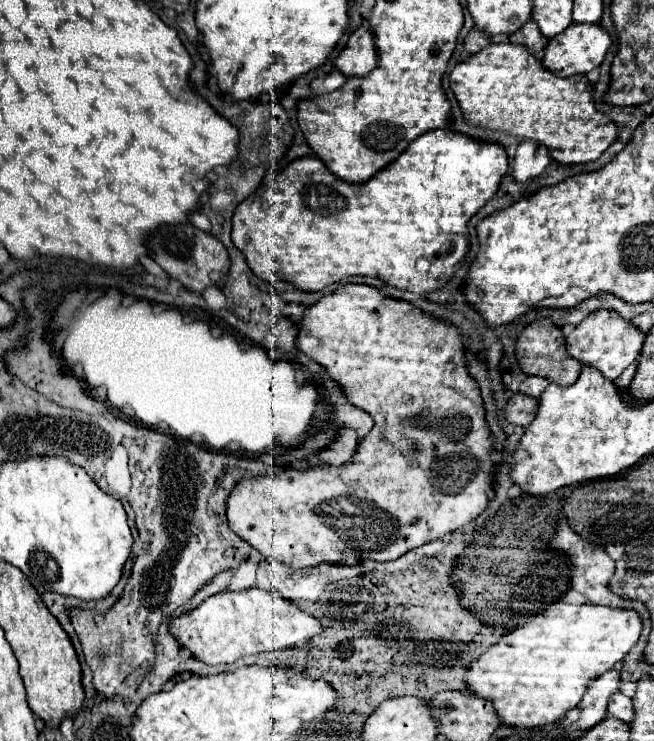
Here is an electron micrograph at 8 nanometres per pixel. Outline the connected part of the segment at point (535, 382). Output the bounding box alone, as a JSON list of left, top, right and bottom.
[519,376,549,396]

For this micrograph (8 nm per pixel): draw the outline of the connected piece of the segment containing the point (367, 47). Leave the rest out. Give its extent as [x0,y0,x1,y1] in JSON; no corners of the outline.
[335,26,377,76]

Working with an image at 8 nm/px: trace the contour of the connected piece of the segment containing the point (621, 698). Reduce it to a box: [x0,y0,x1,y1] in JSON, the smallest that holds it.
[609,694,633,722]

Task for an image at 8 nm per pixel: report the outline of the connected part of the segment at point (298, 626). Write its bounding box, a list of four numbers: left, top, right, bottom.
[171,588,323,664]

